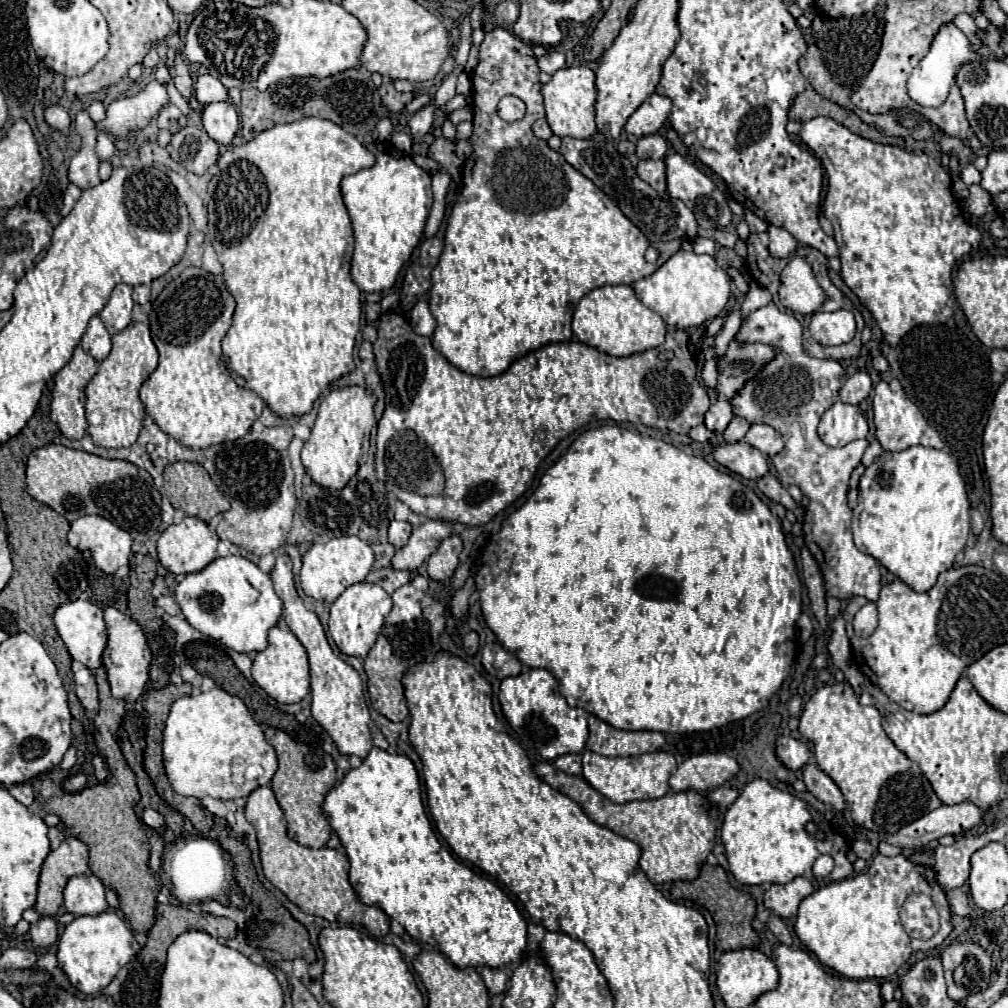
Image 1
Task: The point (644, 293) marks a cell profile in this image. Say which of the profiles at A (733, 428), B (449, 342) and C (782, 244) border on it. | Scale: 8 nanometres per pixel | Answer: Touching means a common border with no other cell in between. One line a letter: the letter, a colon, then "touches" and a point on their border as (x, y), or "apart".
A: apart
B: touches (657, 268)
C: apart

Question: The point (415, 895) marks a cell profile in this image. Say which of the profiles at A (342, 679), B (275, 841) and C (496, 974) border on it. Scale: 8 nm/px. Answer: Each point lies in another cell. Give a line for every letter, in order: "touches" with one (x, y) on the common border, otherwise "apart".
A: touches (374, 747)
B: touches (357, 894)
C: touches (492, 967)

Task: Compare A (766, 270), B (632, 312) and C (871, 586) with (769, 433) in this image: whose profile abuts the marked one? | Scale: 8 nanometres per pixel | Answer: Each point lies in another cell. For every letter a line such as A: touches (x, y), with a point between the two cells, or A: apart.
A: apart
B: apart
C: touches (777, 431)

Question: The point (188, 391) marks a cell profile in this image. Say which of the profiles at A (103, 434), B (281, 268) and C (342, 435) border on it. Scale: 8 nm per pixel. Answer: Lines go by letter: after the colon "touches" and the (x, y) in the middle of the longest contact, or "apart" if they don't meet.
A: touches (157, 364)
B: touches (222, 351)
C: apart

